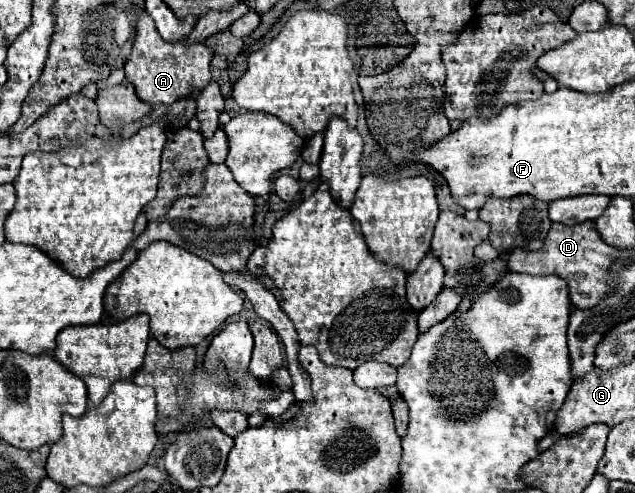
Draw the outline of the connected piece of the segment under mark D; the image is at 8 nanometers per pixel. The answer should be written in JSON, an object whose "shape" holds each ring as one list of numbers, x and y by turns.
{"shape":[[581,222,575,226,553,224,541,250,517,248,507,258,507,270,523,274,557,274,567,282,569,298,575,308,591,308,611,292,609,268,619,258,619,250,607,246,595,230,595,222]]}

